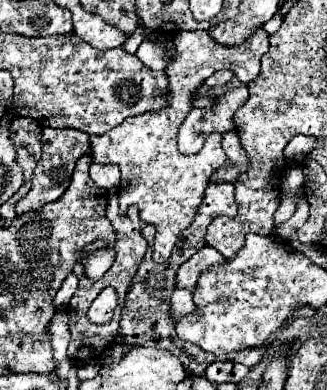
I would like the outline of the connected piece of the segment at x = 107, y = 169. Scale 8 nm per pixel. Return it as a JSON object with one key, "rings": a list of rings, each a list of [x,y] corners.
{"rings":[[[93,162],[91,164],[91,170],[89,170],[93,182],[99,188],[105,188],[105,190],[115,188],[115,182],[121,178],[119,172],[121,170],[117,170],[117,166],[113,166],[113,164],[97,164],[97,162]]]}

